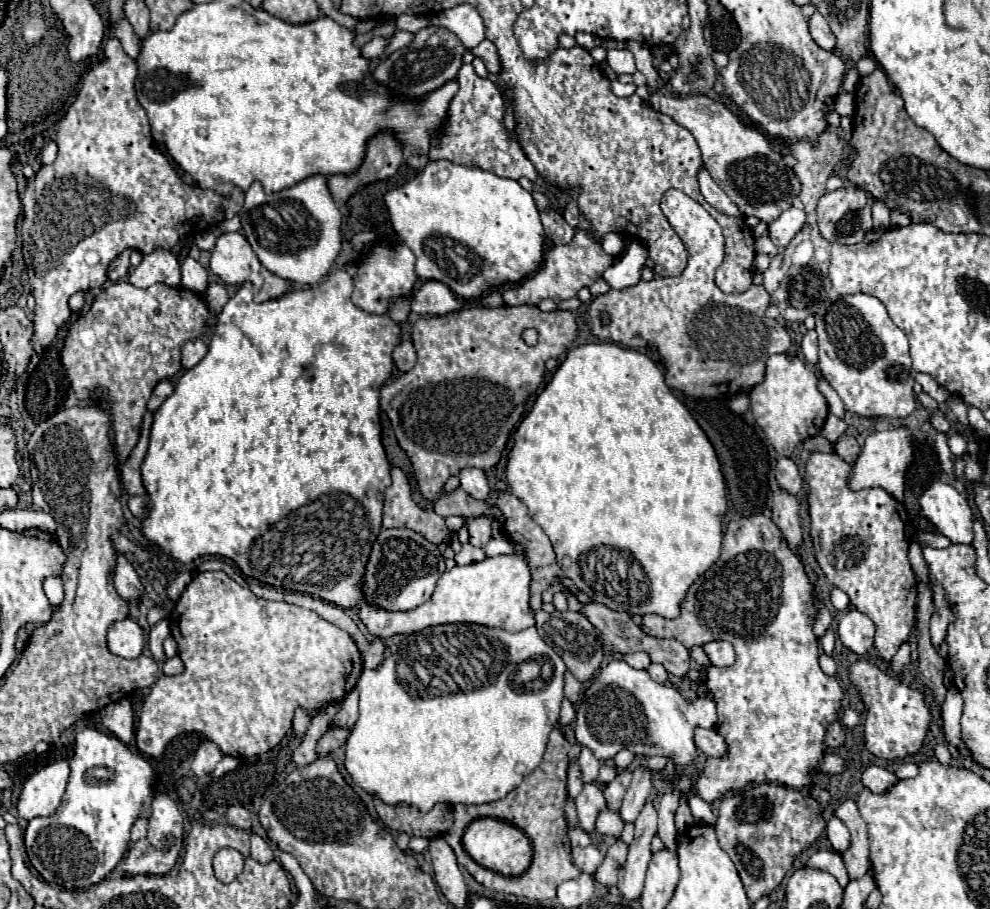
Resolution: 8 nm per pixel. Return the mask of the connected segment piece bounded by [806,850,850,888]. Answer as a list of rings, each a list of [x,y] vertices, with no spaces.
[[[820,850],[820,852],[812,854],[810,860],[806,862],[806,866],[808,866],[808,868],[816,868],[816,870],[826,870],[826,872],[830,872],[830,874],[840,882],[842,888],[846,888],[846,884],[850,882],[848,872],[846,872],[846,868],[844,868],[844,862],[842,862],[840,854],[834,852],[834,850]]]

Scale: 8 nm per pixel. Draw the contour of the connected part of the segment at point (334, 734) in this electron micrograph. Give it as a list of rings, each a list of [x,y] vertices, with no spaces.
[[[330,728],[318,742],[318,754],[328,754],[328,752],[334,752],[338,750],[348,738],[348,730],[342,730],[342,728]]]

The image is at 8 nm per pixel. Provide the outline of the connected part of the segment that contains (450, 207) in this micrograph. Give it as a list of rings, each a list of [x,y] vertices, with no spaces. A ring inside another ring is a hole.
[[[438,160],[438,162],[430,162],[420,174],[416,174],[414,180],[406,182],[402,188],[396,188],[396,190],[388,192],[384,196],[384,202],[386,202],[386,208],[390,212],[390,222],[396,230],[396,234],[416,254],[416,274],[422,280],[438,280],[438,282],[446,284],[462,300],[476,300],[476,298],[488,294],[494,288],[500,288],[504,284],[512,284],[512,282],[520,282],[528,274],[534,274],[540,268],[540,262],[544,260],[546,236],[544,236],[544,228],[542,228],[542,222],[540,222],[540,212],[536,208],[536,202],[534,202],[532,194],[528,190],[524,190],[516,180],[500,178],[500,176],[496,176],[492,172],[486,172],[486,170],[480,170],[480,168],[466,168],[466,166],[452,164],[448,160]]]

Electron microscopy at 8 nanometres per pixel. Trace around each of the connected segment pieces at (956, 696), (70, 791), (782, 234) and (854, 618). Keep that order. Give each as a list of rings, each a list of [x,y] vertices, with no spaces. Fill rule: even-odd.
[[[950,686],[950,688],[948,688],[948,694],[946,694],[946,700],[944,700],[944,704],[942,704],[944,734],[946,734],[946,740],[948,740],[950,744],[954,744],[962,756],[970,756],[970,750],[966,748],[966,744],[962,742],[962,736],[960,736],[962,706],[964,706],[964,700],[962,700],[960,692],[958,692],[954,686]]]
[[[84,728],[76,734],[70,772],[72,780],[66,786],[56,814],[32,818],[24,840],[32,866],[48,884],[84,890],[104,880],[122,860],[130,842],[132,824],[138,818],[150,818],[154,770],[142,754],[132,752],[116,736],[96,728]],[[96,768],[106,768],[108,774],[100,770],[98,776],[92,776],[90,772]]]
[[[796,206],[784,210],[784,212],[780,214],[780,218],[776,218],[776,220],[770,224],[770,240],[772,240],[778,248],[788,246],[788,242],[802,230],[804,222],[806,222],[804,210],[796,208]]]
[[[850,608],[838,622],[838,636],[846,648],[864,656],[874,646],[874,622],[856,608]]]

